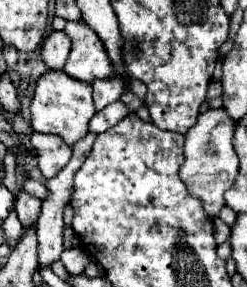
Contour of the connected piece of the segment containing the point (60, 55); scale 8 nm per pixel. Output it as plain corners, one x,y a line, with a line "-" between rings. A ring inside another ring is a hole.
53,30
45,42
43,42
43,50
41,50
41,58
47,64
47,68
51,70
61,70
67,62
67,54
71,50
71,42
63,32

